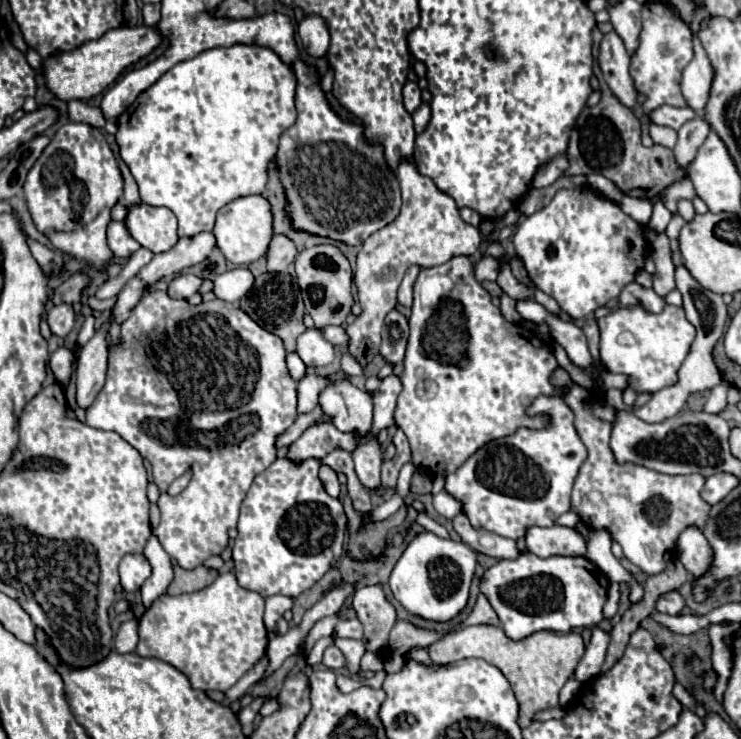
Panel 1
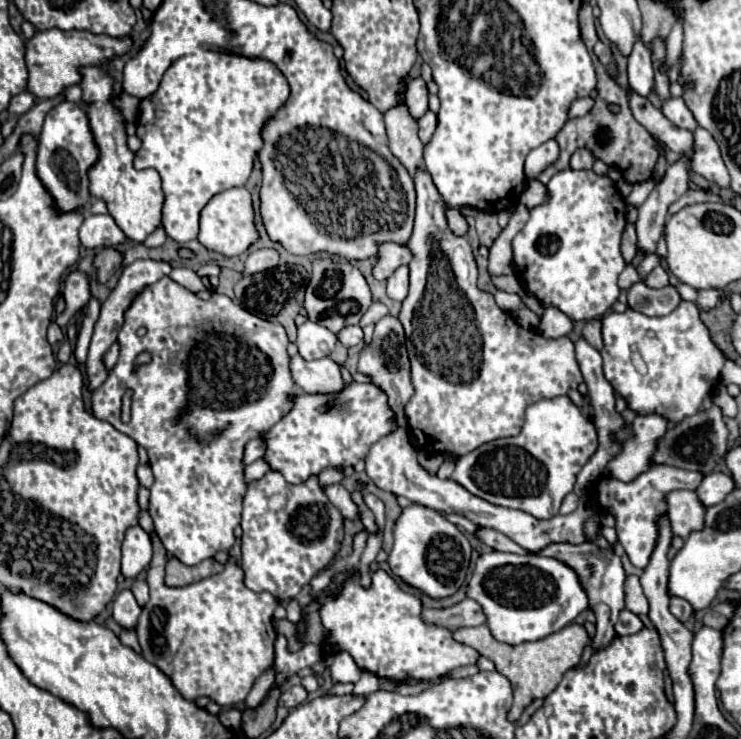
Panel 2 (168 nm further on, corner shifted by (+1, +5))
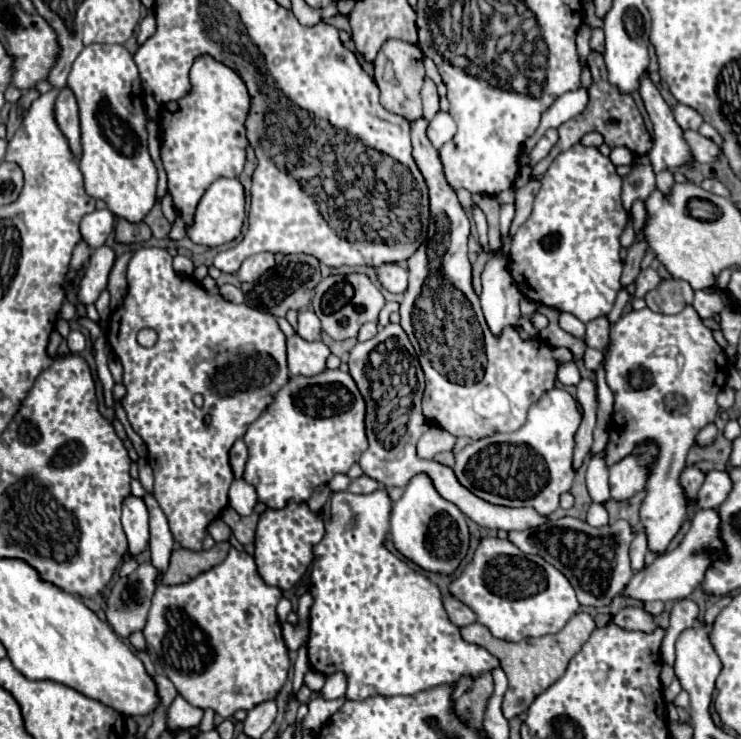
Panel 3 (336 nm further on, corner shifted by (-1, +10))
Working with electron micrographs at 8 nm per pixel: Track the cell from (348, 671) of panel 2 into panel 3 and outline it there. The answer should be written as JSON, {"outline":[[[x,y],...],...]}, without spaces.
{"outline":[[[334,673],[326,677],[326,685],[320,691],[324,699],[338,699],[344,697],[344,693],[346,693],[346,677],[342,677],[342,673]]]}

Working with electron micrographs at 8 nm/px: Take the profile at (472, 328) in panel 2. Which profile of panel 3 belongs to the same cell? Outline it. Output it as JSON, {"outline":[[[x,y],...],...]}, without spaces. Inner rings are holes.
{"outline":[[[424,117],[412,123],[412,155],[428,183],[430,191],[430,225],[428,225],[428,239],[426,243],[408,259],[410,283],[406,295],[400,305],[400,325],[406,331],[410,343],[416,349],[418,361],[426,375],[426,391],[422,399],[424,415],[428,421],[436,421],[448,433],[456,437],[472,437],[482,439],[494,433],[508,433],[516,431],[526,423],[526,413],[532,403],[536,403],[548,389],[554,387],[556,369],[562,361],[572,361],[572,353],[564,347],[550,347],[544,341],[522,341],[516,329],[506,329],[502,337],[494,337],[490,329],[486,329],[486,321],[482,317],[478,295],[474,295],[470,283],[470,261],[468,261],[468,235],[470,235],[470,221],[458,203],[454,189],[448,185],[442,169],[442,161],[438,151],[432,147],[430,139],[426,137],[428,121]],[[448,293],[458,293],[456,307],[450,305]]]}

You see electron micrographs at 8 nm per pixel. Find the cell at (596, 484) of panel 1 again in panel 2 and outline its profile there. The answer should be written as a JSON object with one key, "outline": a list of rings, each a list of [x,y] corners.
{"outline":[[[652,466],[630,482],[616,480],[612,476],[598,478],[592,484],[590,500],[594,502],[598,512],[608,512],[616,518],[614,528],[618,532],[618,540],[624,546],[630,562],[636,568],[646,568],[650,562],[650,556],[656,548],[656,542],[658,542],[660,518],[668,512],[666,496],[672,490],[696,490],[700,486],[702,478],[704,476],[700,472],[688,472],[688,470],[680,470],[674,466]]]}

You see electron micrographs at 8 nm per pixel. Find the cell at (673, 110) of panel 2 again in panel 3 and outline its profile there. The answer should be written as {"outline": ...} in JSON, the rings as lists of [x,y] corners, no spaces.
{"outline":[[[676,105],[674,117],[682,129],[692,129],[692,131],[696,131],[704,121],[698,111],[694,111],[692,107],[686,107],[686,105]]]}

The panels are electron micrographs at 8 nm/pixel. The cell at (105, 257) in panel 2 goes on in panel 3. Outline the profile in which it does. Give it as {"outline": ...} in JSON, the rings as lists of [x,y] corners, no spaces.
{"outline":[[[120,219],[118,225],[116,225],[116,239],[120,243],[142,243],[142,241],[148,241],[152,237],[150,233],[150,227],[140,221],[140,223],[130,223],[126,219]]]}

